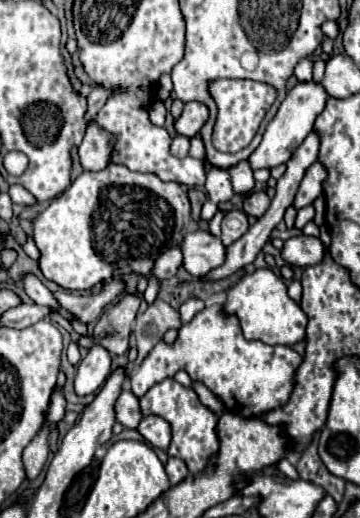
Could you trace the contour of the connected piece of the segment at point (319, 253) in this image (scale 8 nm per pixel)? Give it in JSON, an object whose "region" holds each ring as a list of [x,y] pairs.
{"region":[[[305,234],[289,238],[281,250],[281,256],[287,264],[301,268],[319,264],[325,258],[325,254],[327,254],[327,246],[319,238]]]}

